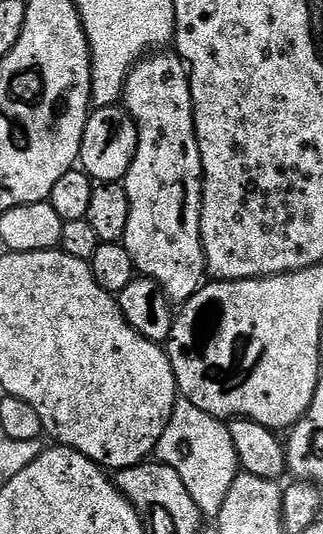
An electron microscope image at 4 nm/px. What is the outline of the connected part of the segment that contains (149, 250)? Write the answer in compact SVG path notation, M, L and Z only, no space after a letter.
M168 50L145 55L130 70L122 104L138 126L136 157L122 181L130 198L130 222L122 243L141 277L155 282L169 301L183 302L206 280L200 241L204 171L183 60Z

